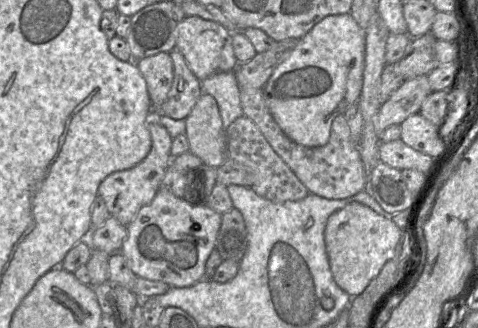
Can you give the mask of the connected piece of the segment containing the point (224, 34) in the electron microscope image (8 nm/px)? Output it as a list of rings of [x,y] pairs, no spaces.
[[[186,16],[178,23],[175,49],[183,55],[200,81],[216,73],[234,71],[239,65],[232,45],[232,33],[221,24],[199,16]]]

